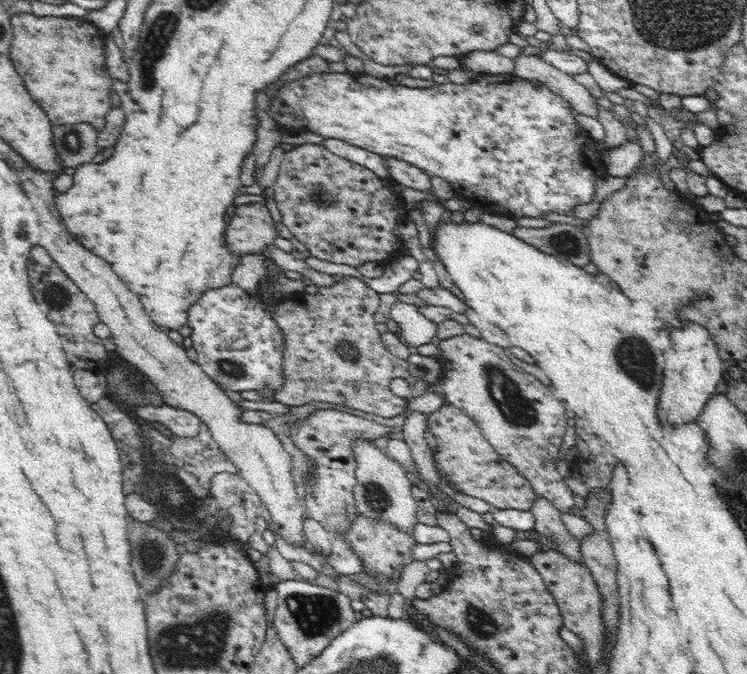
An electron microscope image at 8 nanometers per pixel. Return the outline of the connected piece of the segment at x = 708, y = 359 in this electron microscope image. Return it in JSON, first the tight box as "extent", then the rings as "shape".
{"extent":[658,320,723,424],"shape":[[[678,320],[684,326],[676,328],[668,327],[669,340],[668,347],[664,349],[664,380],[659,395],[658,409],[660,421],[663,424],[684,424],[697,423],[704,408],[708,405],[708,400],[718,392],[718,386],[723,381],[723,359],[717,351],[718,344],[711,334],[695,322]]]}

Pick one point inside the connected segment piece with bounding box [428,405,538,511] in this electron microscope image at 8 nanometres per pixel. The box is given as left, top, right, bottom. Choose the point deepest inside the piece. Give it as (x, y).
(464, 458)

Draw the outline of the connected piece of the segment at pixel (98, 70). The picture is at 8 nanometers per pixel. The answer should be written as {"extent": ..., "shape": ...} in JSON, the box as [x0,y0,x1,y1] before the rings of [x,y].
{"extent":[8,13,112,131],"shape":[[[18,13],[11,16],[9,28],[12,34],[8,56],[16,72],[24,81],[30,96],[44,109],[53,124],[91,124],[97,131],[104,128],[106,114],[112,108],[112,82],[108,82],[103,32],[85,18],[54,18]]]}

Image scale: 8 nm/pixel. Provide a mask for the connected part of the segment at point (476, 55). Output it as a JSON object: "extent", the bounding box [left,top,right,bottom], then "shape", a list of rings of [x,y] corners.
{"extent":[455,50,515,74],"shape":[[[472,50],[472,52],[468,52],[468,54],[464,54],[463,56],[456,55],[455,57],[460,62],[461,68],[466,71],[492,74],[506,74],[506,72],[515,72],[514,61],[508,57],[500,55],[495,50],[492,50],[492,52]]]}

